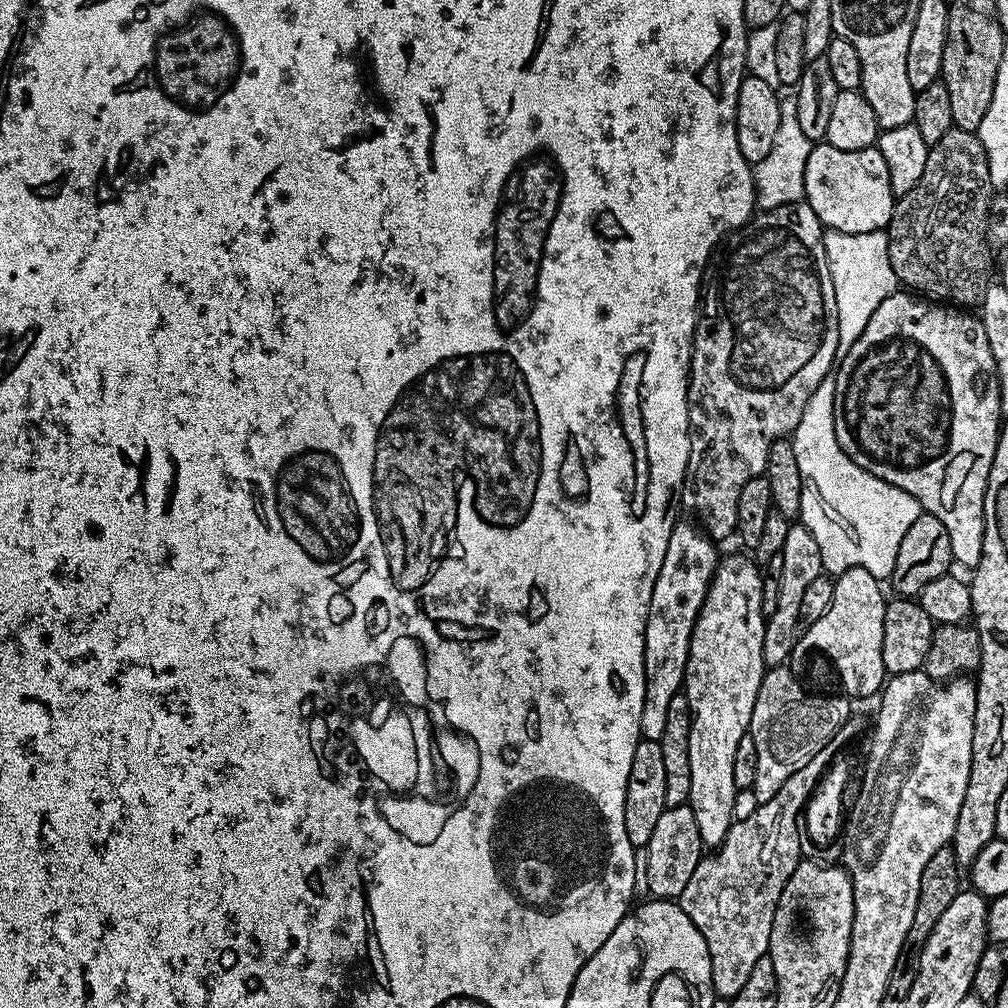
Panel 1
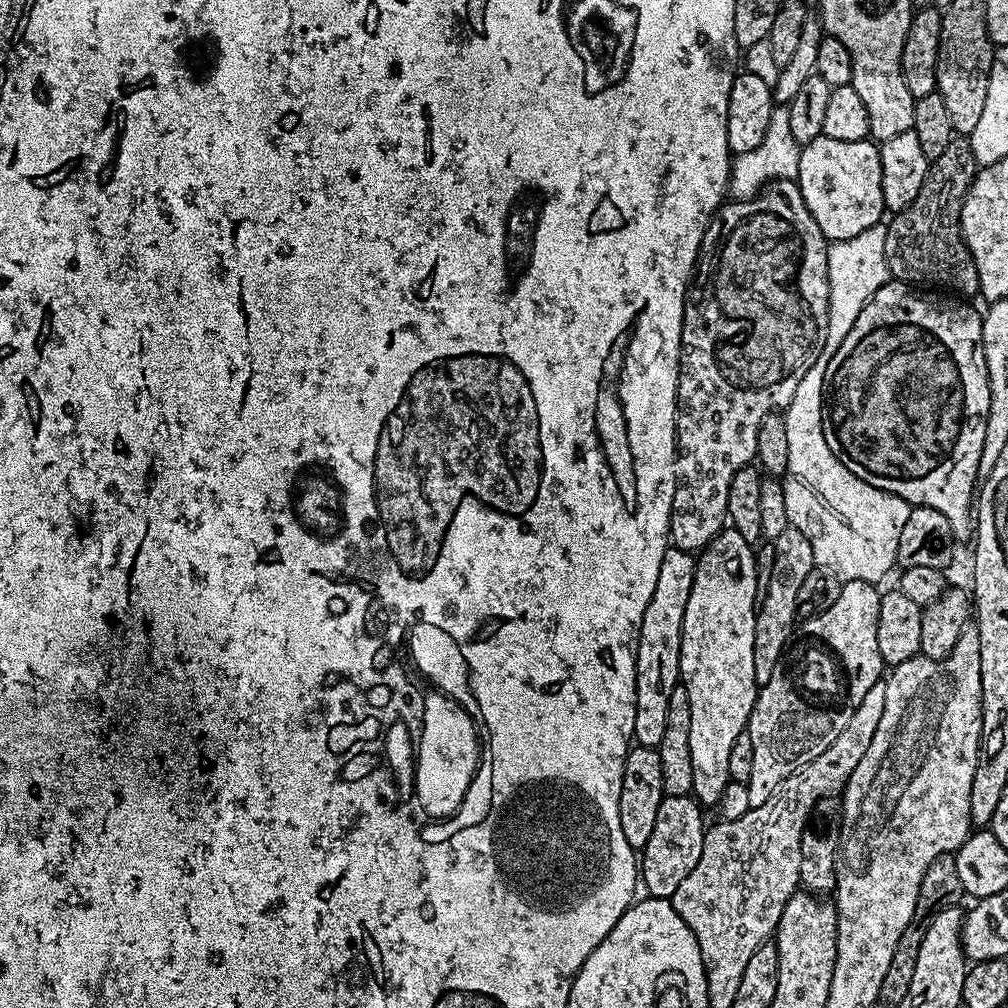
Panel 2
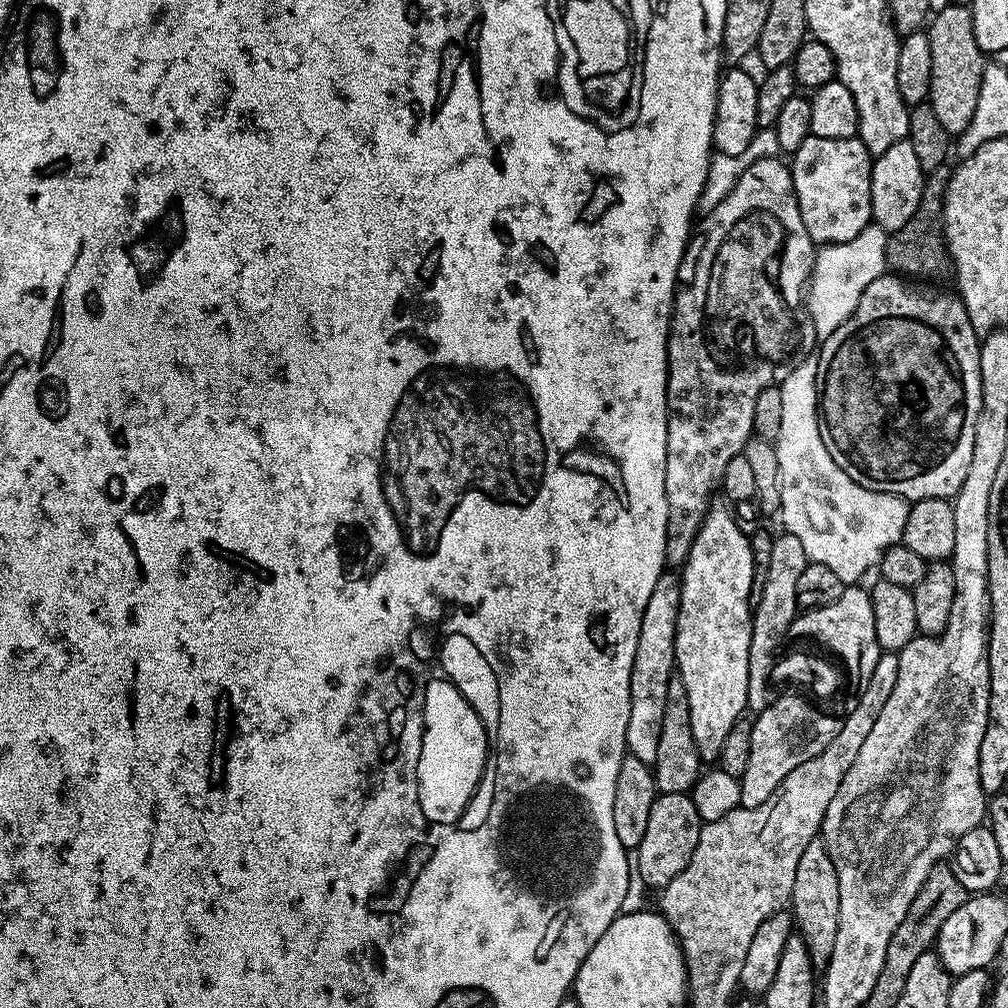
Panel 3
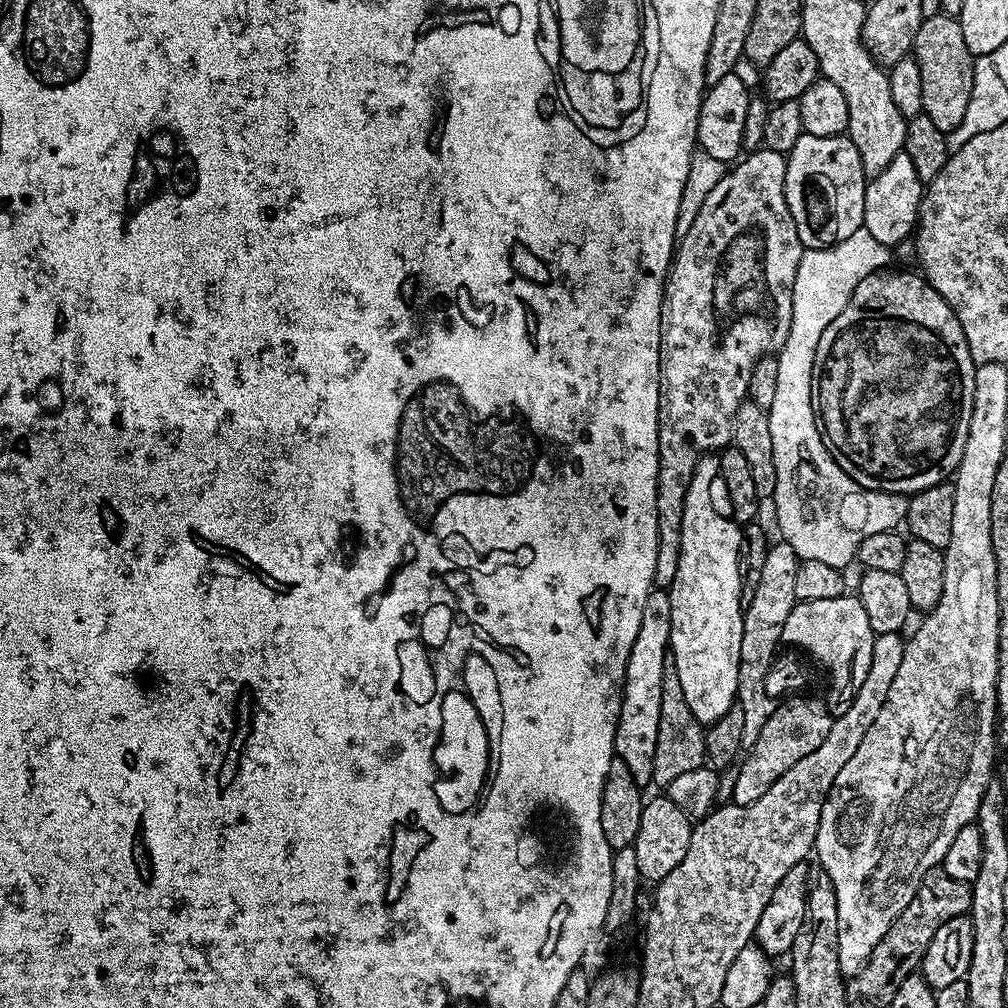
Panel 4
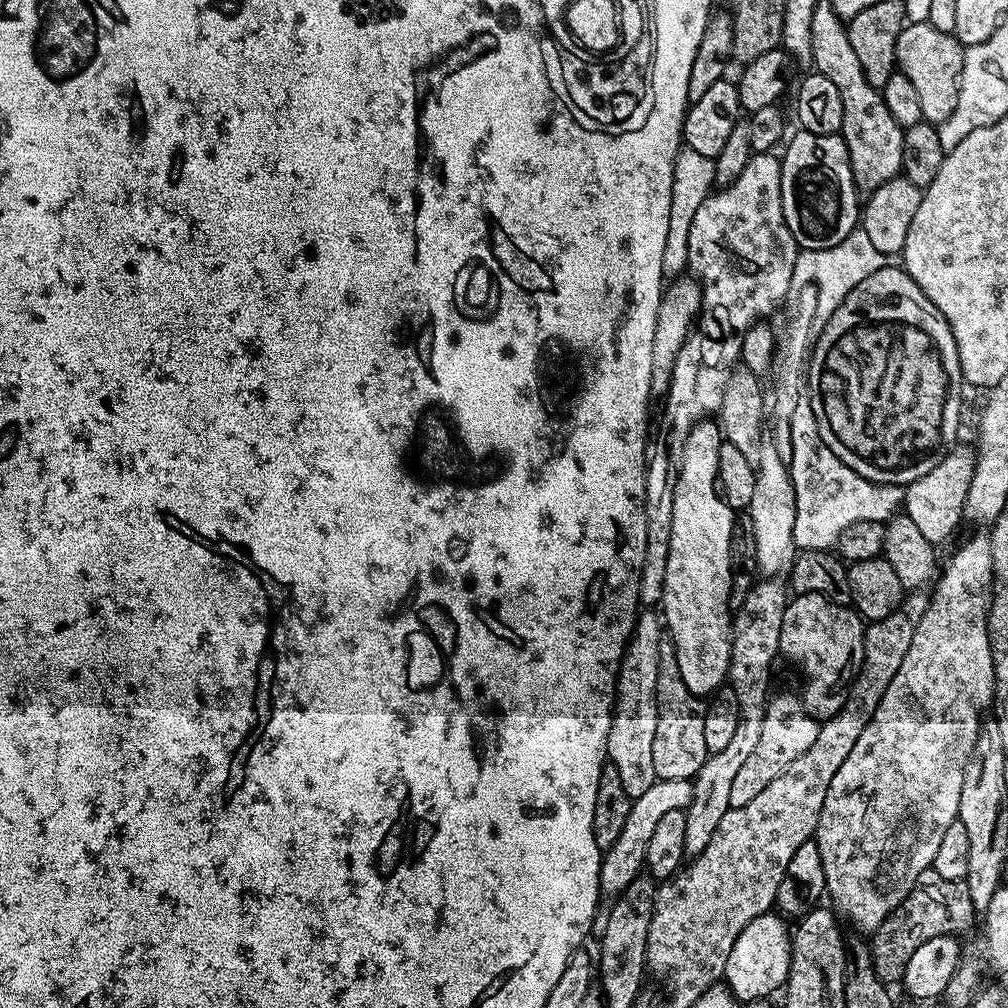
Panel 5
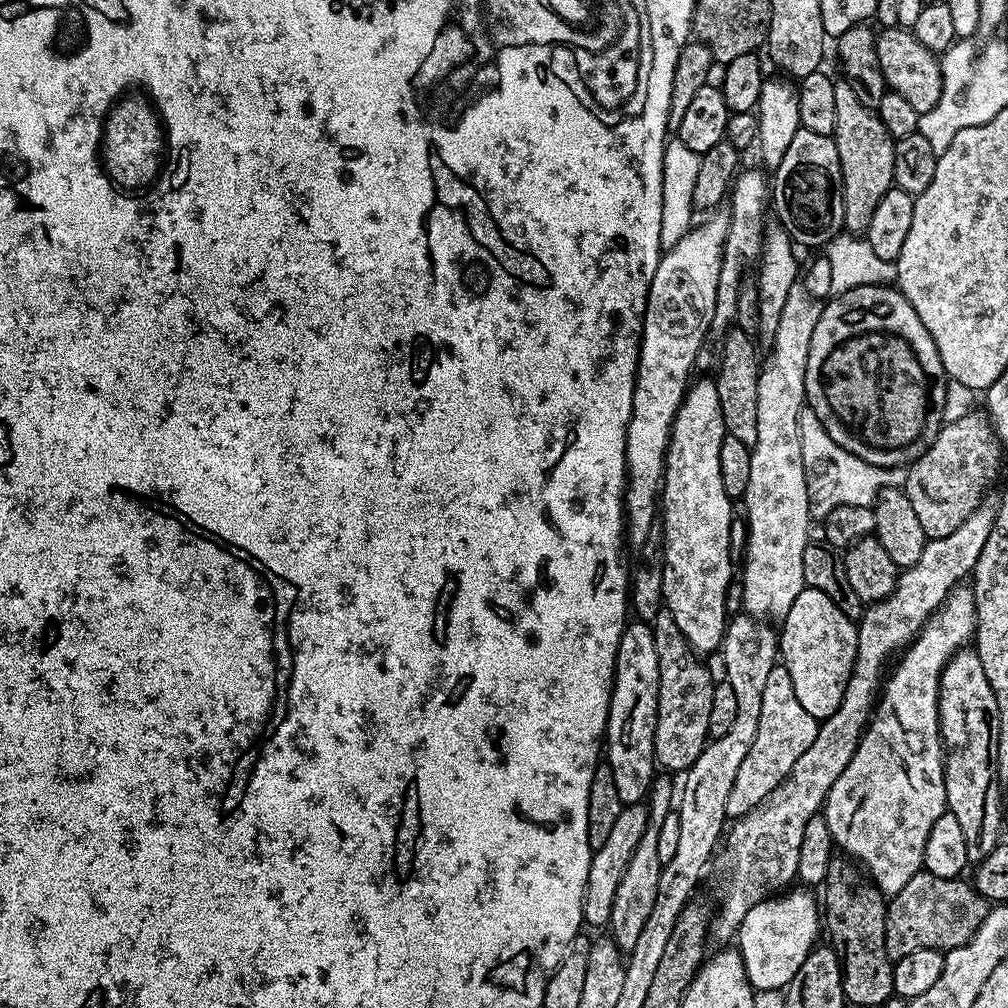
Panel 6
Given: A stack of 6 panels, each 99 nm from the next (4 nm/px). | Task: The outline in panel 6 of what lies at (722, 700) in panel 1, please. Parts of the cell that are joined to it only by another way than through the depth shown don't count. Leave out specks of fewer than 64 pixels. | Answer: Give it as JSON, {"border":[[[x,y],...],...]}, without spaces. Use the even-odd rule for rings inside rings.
{"border":[[[715,379],[700,380],[689,385],[684,400],[672,423],[668,452],[664,455],[662,481],[662,520],[664,516],[664,608],[678,622],[678,630],[698,654],[721,647],[726,627],[727,586],[734,579],[732,573],[732,508],[734,501],[722,490],[722,469],[716,464],[716,452],[722,450],[726,433],[722,422],[722,402],[718,402]]]}

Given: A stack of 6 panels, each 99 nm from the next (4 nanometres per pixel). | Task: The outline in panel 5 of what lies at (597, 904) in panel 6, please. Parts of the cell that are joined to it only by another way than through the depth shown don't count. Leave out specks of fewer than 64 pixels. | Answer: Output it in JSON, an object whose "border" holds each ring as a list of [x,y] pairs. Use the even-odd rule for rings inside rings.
{"border":[[[684,779],[657,780],[638,798],[632,802],[630,812],[626,816],[625,826],[618,834],[618,839],[612,847],[605,849],[600,857],[600,890],[605,897],[615,898],[634,882],[636,877],[645,871],[644,858],[650,844],[651,835],[658,826],[659,819],[667,811],[686,810],[693,800],[693,786],[691,781]]]}

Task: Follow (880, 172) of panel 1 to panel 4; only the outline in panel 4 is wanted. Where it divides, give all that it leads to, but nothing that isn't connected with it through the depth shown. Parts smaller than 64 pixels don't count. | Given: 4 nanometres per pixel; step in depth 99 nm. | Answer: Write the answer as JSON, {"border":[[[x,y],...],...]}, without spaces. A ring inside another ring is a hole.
{"border":[[[803,134],[786,156],[786,206],[790,206],[790,218],[798,230],[798,238],[805,249],[832,248],[838,242],[850,238],[854,230],[864,222],[864,186],[866,177],[862,170],[862,158],[858,158],[858,146],[847,134],[842,136],[810,136]]]}

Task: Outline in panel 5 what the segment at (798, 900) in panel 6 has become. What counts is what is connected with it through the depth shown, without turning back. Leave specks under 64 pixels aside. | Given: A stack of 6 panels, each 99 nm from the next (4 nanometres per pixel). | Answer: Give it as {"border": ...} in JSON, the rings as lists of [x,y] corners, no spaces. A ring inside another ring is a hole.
{"border":[[[775,911],[763,912],[742,930],[742,934],[738,934],[738,942],[734,942],[734,950],[730,950],[723,974],[728,991],[737,1000],[762,1000],[771,997],[771,992],[779,993],[787,985],[792,957],[790,924],[788,928],[787,923],[789,921]]]}

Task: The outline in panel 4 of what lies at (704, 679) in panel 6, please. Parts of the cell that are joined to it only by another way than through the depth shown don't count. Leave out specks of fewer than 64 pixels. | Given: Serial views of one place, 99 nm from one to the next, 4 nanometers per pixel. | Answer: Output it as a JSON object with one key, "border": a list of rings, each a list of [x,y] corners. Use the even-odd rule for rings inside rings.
{"border":[[[669,658],[664,664],[662,674],[662,706],[658,718],[658,742],[654,750],[654,774],[652,784],[666,786],[674,778],[690,770],[698,770],[706,764],[704,758],[705,725],[694,718],[690,710],[690,702],[686,702],[686,693],[682,690],[682,682],[678,682],[678,670]]]}

